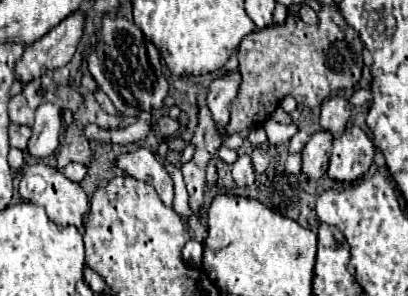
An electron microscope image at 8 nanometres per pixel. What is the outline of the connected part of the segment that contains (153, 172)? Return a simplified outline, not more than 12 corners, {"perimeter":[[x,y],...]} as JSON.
{"perimeter":[[148,148],[116,160],[118,168],[144,180],[172,208],[174,182]]}

